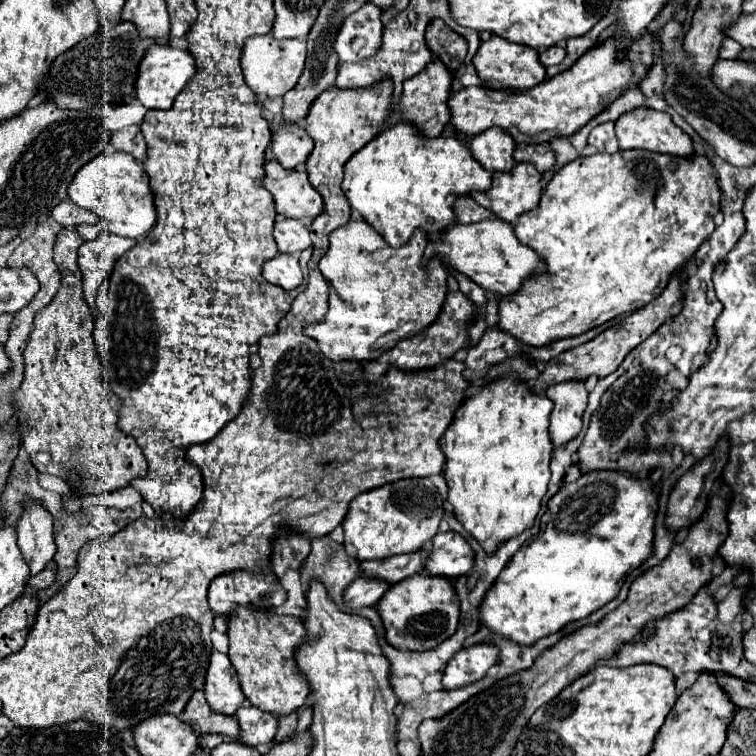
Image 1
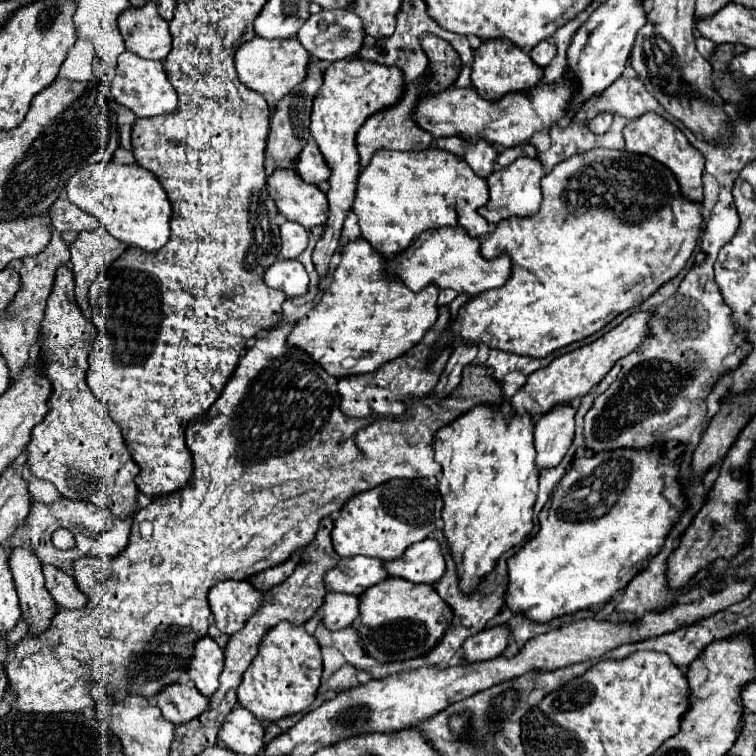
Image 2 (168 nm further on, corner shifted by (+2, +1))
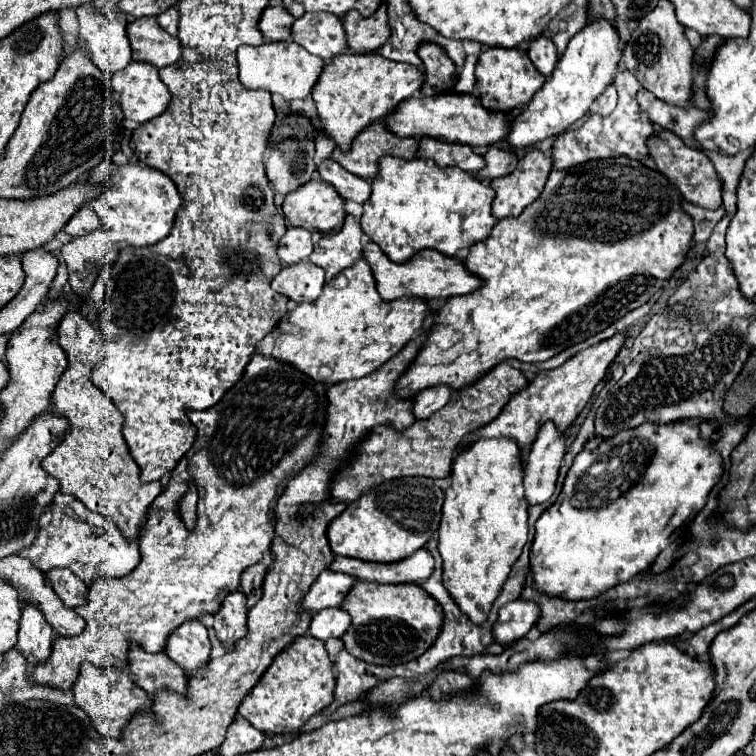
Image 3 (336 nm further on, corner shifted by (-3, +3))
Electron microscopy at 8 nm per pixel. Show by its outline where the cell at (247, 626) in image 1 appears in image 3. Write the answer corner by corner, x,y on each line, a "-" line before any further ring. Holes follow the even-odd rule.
296,636
274,658
274,664
266,668
262,678
242,700
238,712
262,732
278,734
282,730
302,728
310,716
318,714
332,702
334,684
336,678
332,672
332,660
328,658
324,642
314,636

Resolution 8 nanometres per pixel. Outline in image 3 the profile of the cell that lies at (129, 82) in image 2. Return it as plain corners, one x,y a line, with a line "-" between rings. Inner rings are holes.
136,60
112,76
112,88
120,94
124,116
140,124
160,116
172,102
172,94
162,84
158,70

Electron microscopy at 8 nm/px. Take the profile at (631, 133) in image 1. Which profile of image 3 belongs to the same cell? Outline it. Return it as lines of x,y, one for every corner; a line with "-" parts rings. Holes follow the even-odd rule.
656,130
656,136
652,136
652,140
648,140
648,154
652,156
656,168
672,184
676,184
676,188
682,192
684,200
688,200
690,204
708,208
708,210
722,206
722,184
716,176
716,170
714,170
710,158
706,156
706,152
688,148
680,140
680,136
676,136
672,130

